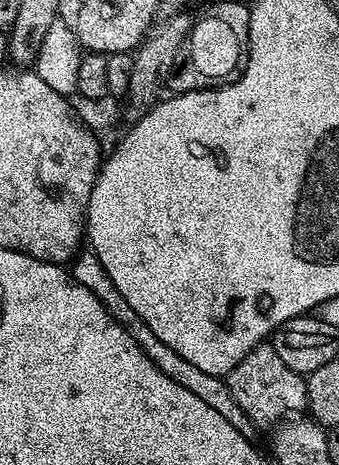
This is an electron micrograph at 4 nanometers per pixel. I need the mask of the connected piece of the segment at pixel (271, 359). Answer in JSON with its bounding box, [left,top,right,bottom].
[226,343,308,426]

